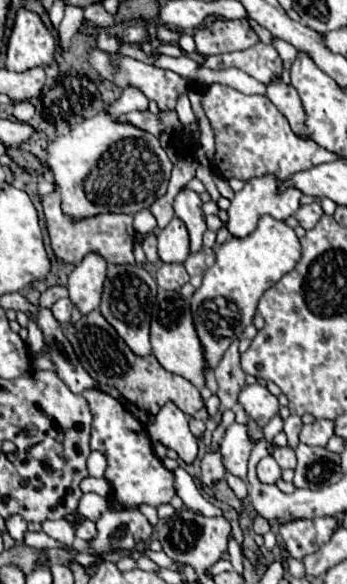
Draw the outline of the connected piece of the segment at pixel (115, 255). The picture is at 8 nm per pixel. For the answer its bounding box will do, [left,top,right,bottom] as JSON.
[43,191,135,265]

